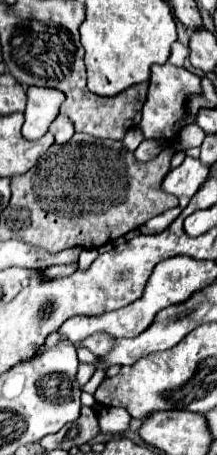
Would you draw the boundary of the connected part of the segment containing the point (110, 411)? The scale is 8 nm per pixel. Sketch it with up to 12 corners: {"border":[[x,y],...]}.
{"border":[[102,406],[100,431],[119,434],[129,428],[131,416],[124,408]]}

